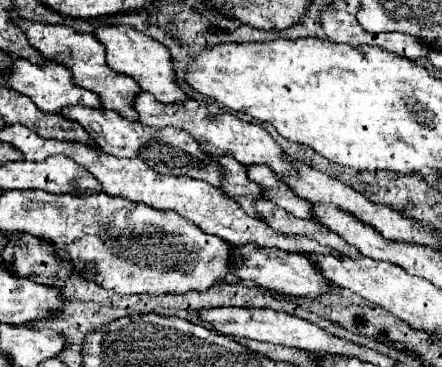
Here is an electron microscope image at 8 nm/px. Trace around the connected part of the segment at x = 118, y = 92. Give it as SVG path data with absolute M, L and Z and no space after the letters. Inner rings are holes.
M16 18L16 24L28 36L28 42L34 48L38 48L38 52L48 56L50 60L54 58L54 62L58 62L58 64L68 66L74 72L74 82L80 88L96 92L106 110L114 110L114 112L122 114L128 120L140 122L140 116L138 116L138 112L134 108L134 100L142 92L142 88L136 84L136 80L132 80L130 76L122 76L120 72L112 70L106 64L104 44L98 42L98 38L94 38L92 34L74 32L70 26L60 26L60 24L40 24L40 22L24 20L24 18Z

